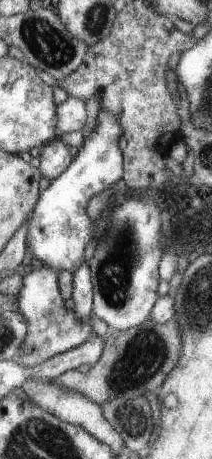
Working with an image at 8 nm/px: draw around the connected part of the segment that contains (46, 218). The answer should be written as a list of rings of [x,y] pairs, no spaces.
[[[99,109],[94,127],[84,135],[73,162],[58,177],[50,180],[38,204],[30,212],[26,246],[35,256],[54,271],[72,274],[81,265],[83,246],[91,234],[91,220],[85,214],[87,200],[109,188],[121,178],[121,155],[117,140],[123,134],[118,118],[107,109]]]

